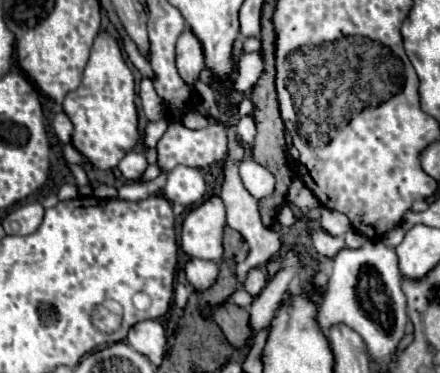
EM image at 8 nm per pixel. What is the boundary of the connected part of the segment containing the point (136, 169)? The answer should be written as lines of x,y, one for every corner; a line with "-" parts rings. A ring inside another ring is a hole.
130,152
130,154
126,154
126,158
122,158
118,168
128,182
138,182
138,180
142,180
142,176
148,168
148,160
140,152

